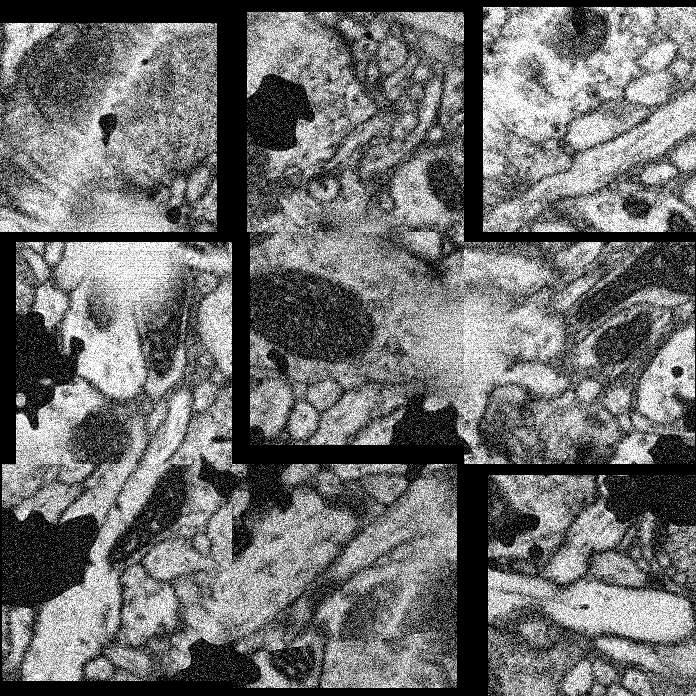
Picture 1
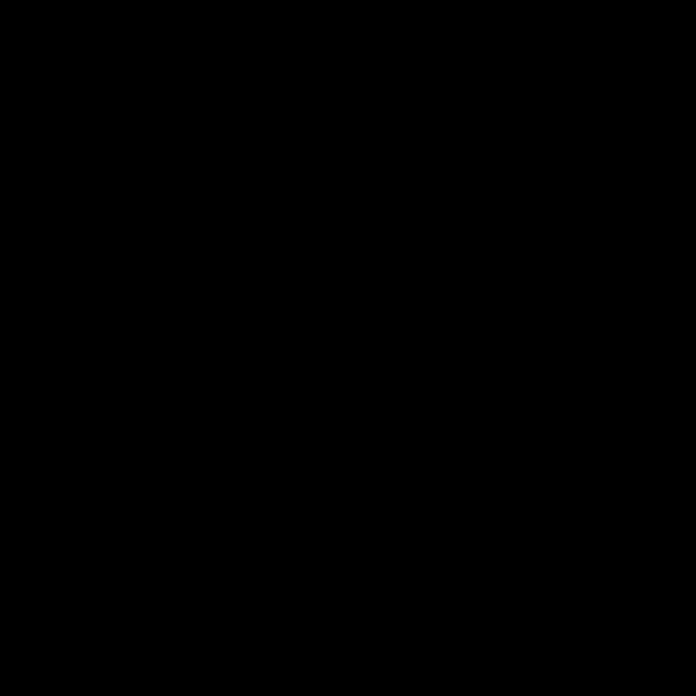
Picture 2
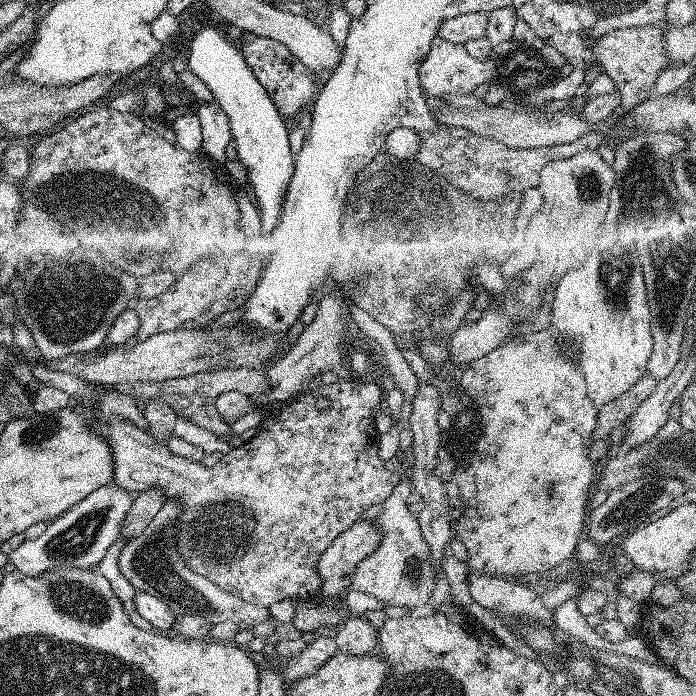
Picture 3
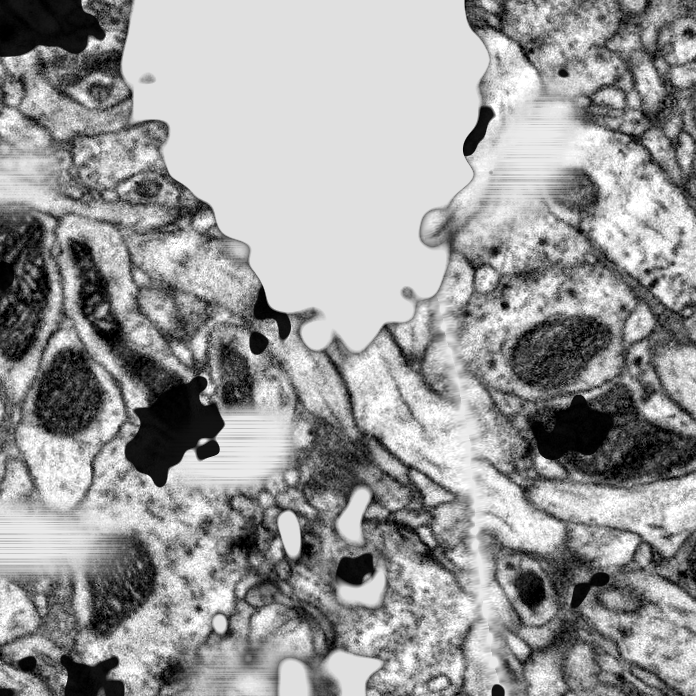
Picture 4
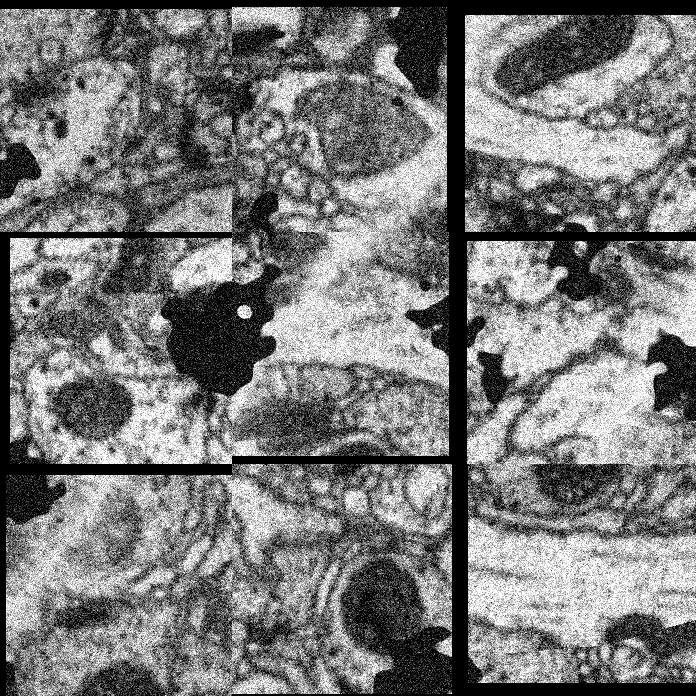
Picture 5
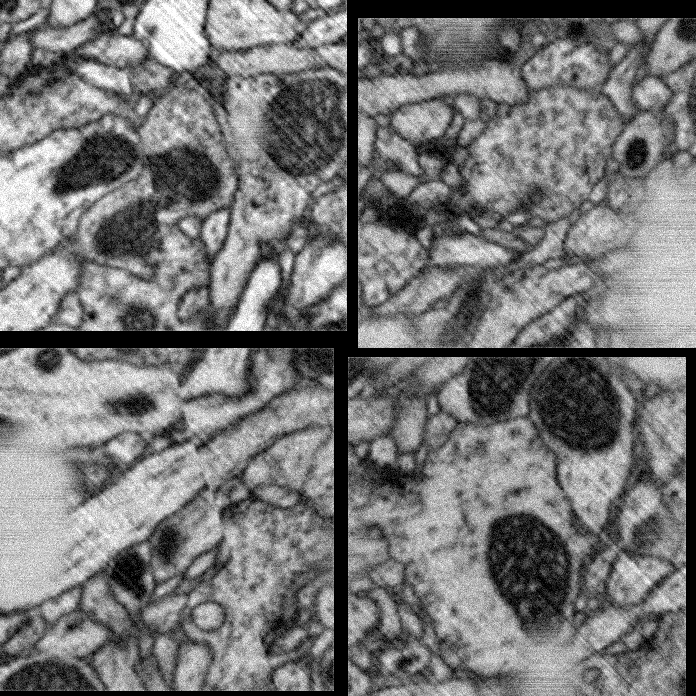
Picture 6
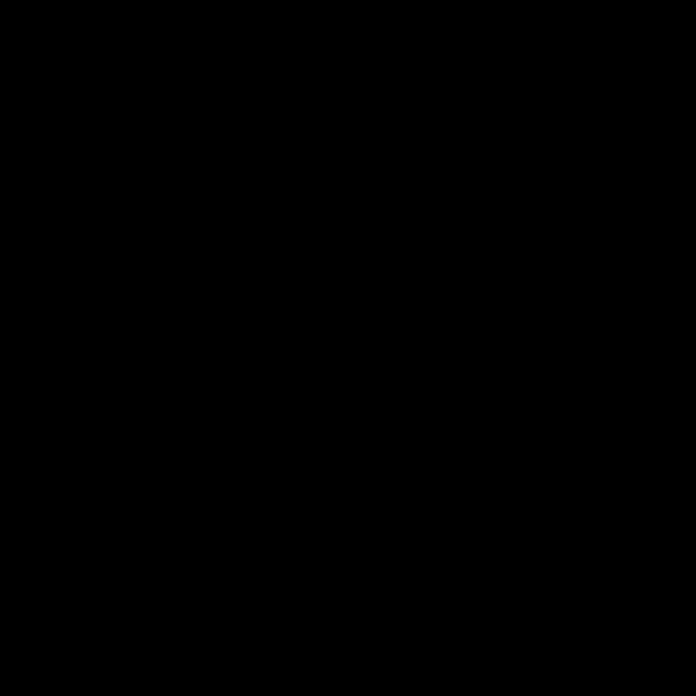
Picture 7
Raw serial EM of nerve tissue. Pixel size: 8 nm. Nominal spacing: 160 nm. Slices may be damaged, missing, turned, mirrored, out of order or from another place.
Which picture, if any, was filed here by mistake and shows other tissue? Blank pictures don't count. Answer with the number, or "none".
5

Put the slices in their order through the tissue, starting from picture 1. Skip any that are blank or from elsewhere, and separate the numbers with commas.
1, 3, 4, 6

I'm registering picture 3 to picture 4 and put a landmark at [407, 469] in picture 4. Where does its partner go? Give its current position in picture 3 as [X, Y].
[268, 362]

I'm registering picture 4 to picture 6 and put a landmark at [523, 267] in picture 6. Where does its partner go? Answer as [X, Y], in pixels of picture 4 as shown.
[159, 268]

